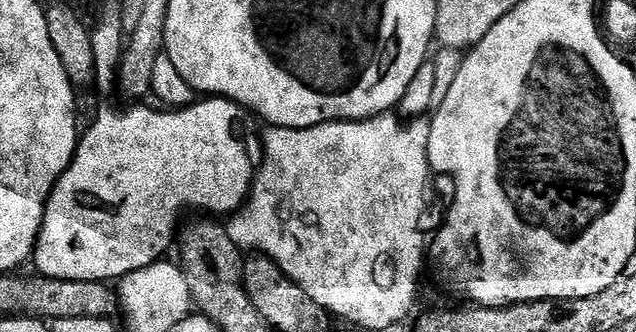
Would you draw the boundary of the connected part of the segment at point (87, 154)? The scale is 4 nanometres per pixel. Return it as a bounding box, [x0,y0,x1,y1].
[33,97,253,283]

